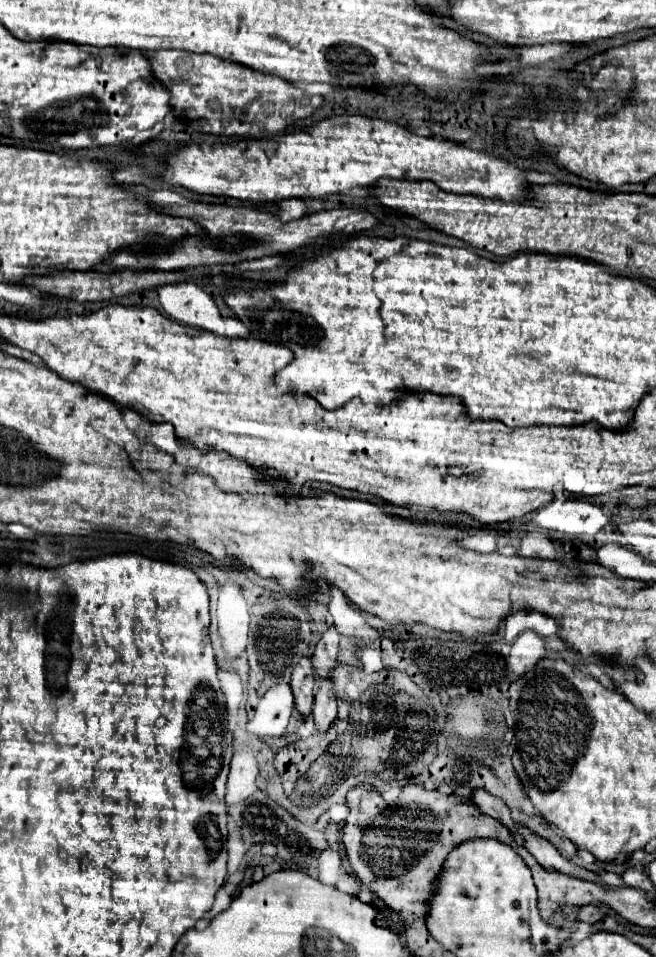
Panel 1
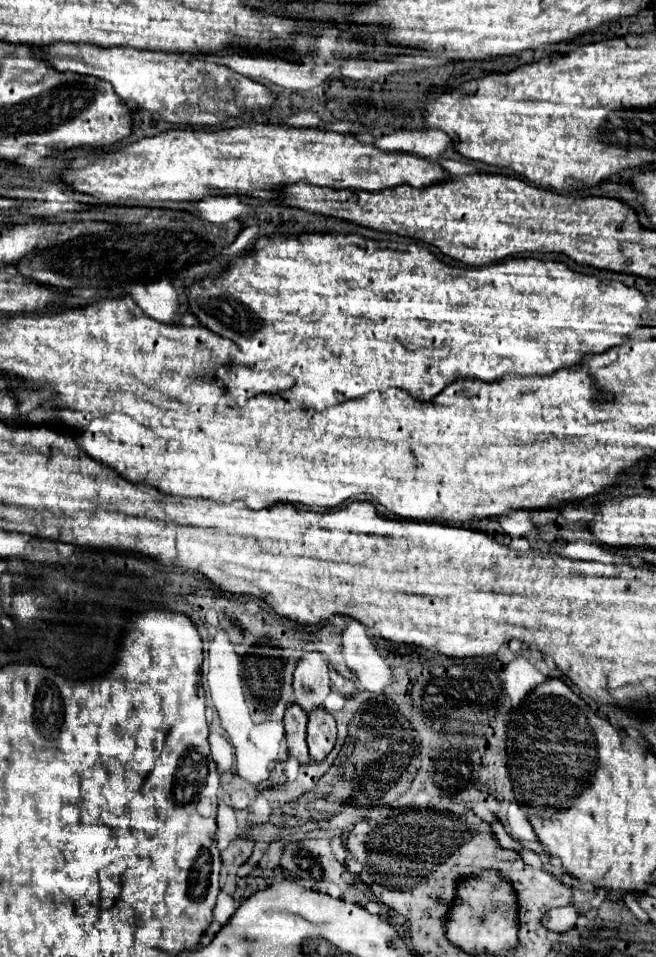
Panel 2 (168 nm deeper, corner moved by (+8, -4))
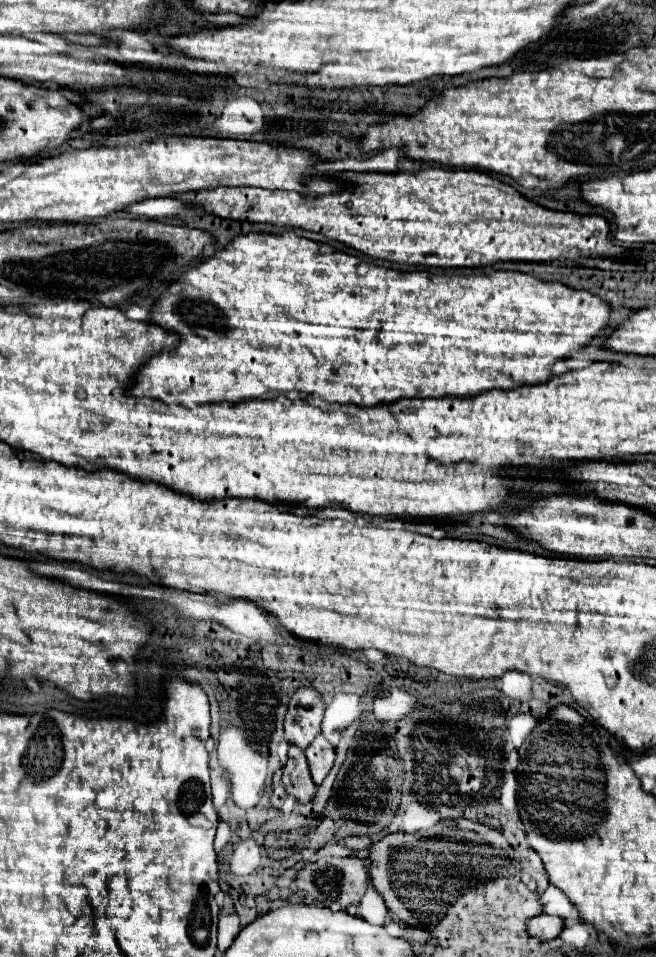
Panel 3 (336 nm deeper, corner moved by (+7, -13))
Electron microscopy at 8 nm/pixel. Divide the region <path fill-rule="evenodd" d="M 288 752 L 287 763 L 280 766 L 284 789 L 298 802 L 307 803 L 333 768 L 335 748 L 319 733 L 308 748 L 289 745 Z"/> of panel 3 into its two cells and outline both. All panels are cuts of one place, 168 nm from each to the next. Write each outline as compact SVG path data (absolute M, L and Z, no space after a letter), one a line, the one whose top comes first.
M319 733L308 748L303 749L309 765L311 779L320 786L335 762L335 748L329 744L324 733Z
M289 745L287 763L280 766L282 769L282 783L289 795L295 796L301 803L313 799L318 786L311 779L309 765L303 749Z

